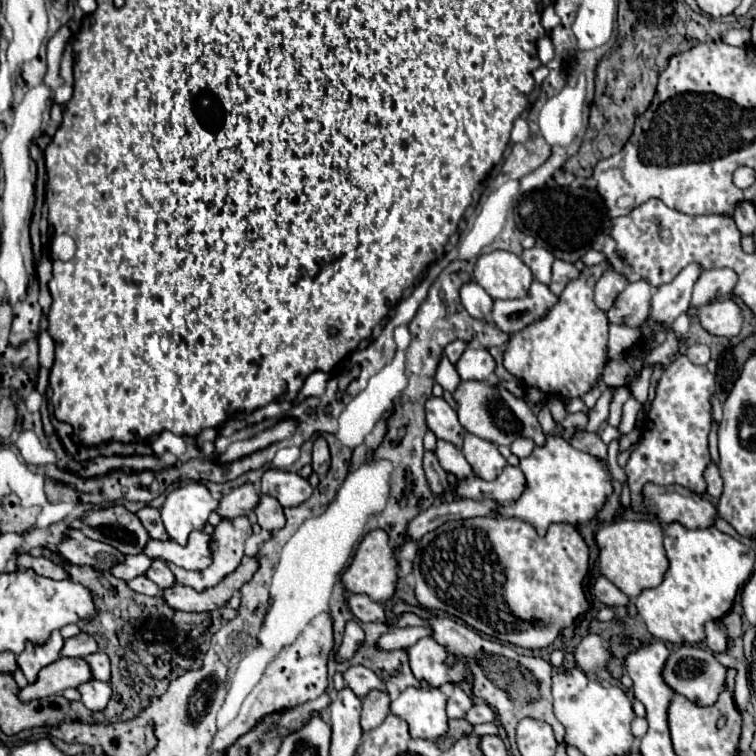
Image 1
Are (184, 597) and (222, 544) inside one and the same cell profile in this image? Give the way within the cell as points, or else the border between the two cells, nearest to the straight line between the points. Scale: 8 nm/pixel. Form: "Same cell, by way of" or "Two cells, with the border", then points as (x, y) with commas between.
Two cells, with the border (176, 583), (193, 588), (197, 592), (214, 588), (239, 567), (244, 555)

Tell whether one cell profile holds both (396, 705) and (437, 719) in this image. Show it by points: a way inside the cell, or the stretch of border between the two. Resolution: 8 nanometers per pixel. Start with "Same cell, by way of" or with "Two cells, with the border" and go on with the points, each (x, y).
Same cell, by way of (435, 714)

